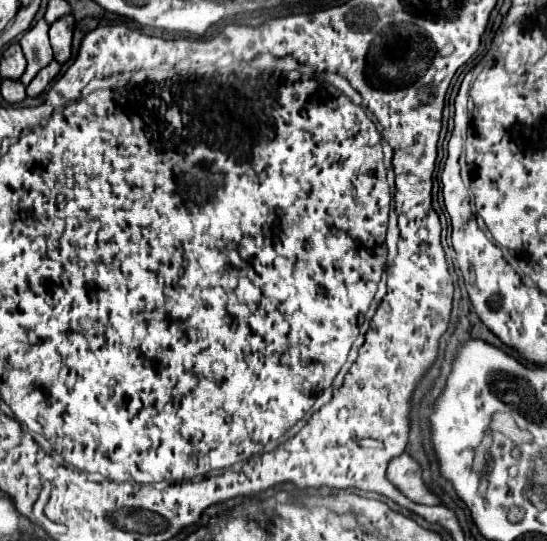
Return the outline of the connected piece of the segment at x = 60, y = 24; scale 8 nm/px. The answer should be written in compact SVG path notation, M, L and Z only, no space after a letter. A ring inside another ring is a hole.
M72 14L62 16L62 20L56 20L50 26L50 42L54 48L54 60L60 64L64 64L70 58L72 30L74 30L74 16Z

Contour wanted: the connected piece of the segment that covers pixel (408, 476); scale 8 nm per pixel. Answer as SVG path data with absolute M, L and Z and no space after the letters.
M402 454L394 460L390 460L388 470L386 470L386 478L408 498L414 500L416 504L426 504L426 506L434 506L440 500L428 492L428 488L422 482L420 476L420 466L416 460L412 460L408 454Z

